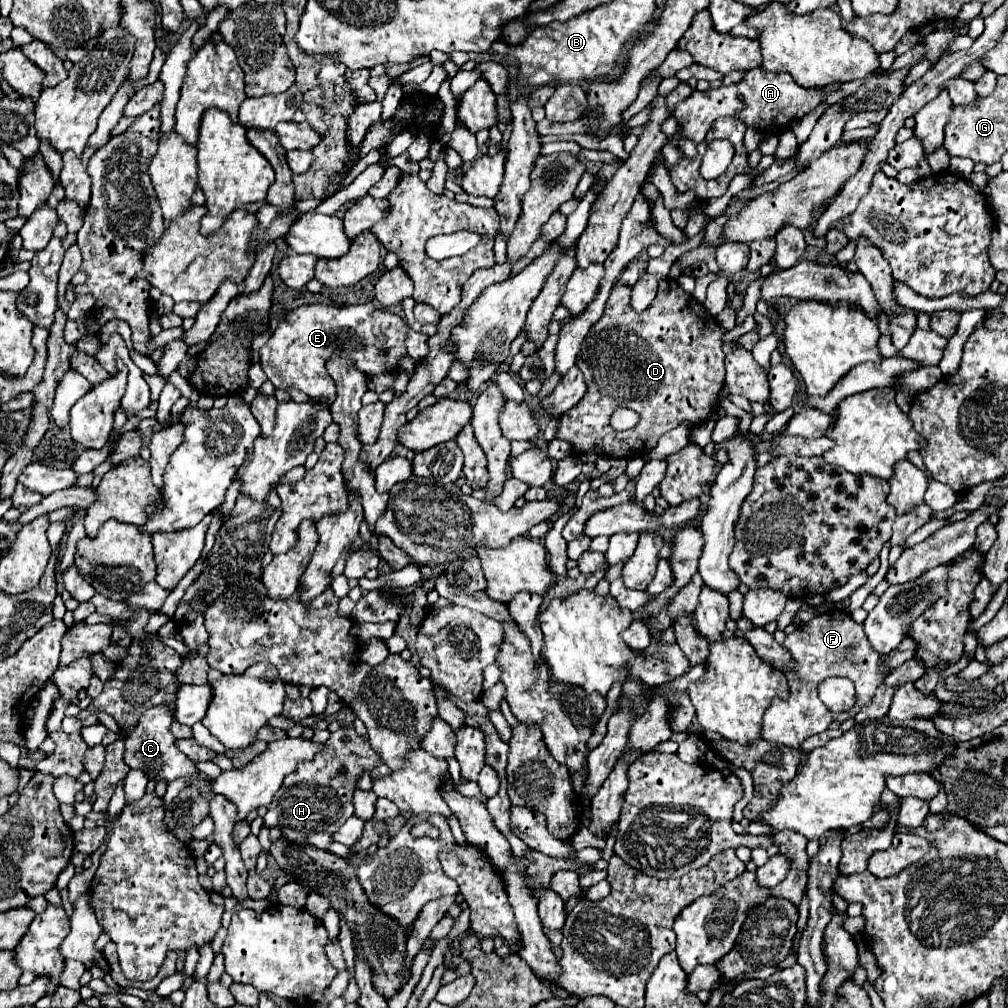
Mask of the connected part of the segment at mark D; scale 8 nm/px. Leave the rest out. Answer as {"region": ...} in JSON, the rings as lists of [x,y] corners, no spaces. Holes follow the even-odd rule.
{"region":[[[644,259],[630,261],[630,265],[622,271],[622,277],[614,285],[606,301],[604,315],[590,329],[588,337],[582,343],[582,351],[578,353],[576,363],[584,373],[588,389],[584,399],[560,417],[560,429],[556,435],[558,439],[564,439],[572,445],[574,455],[584,455],[588,451],[594,451],[596,455],[604,455],[610,459],[646,457],[658,445],[658,439],[666,431],[682,423],[688,423],[688,431],[694,431],[694,427],[710,421],[712,415],[718,411],[718,399],[724,389],[724,373],[726,373],[724,353],[722,353],[724,329],[702,307],[702,303],[698,303],[692,295],[688,295],[678,285],[678,281],[670,277],[660,281],[658,295],[646,311],[642,313],[632,311],[628,305],[630,289],[642,277],[644,271],[646,271]],[[616,407],[634,409],[640,415],[638,425],[628,431],[612,429],[610,415]]]}

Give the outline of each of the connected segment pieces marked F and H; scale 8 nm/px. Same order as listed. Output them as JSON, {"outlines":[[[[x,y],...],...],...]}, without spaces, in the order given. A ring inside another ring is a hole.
{"outlines":[[[[830,609],[806,625],[800,625],[794,633],[790,633],[784,641],[784,647],[796,659],[796,669],[786,671],[790,683],[790,697],[788,699],[774,699],[770,709],[764,713],[762,719],[762,737],[772,743],[780,743],[792,749],[800,749],[802,741],[810,735],[822,733],[828,729],[830,721],[844,721],[854,717],[862,707],[868,707],[874,699],[874,691],[884,683],[890,675],[886,669],[884,653],[870,649],[870,641],[860,623],[856,623],[850,613],[842,609]],[[858,643],[858,645],[854,645]],[[888,671],[888,673],[886,673]],[[826,677],[848,677],[856,685],[856,705],[848,713],[834,715],[826,705],[820,701],[816,693],[816,685]]],[[[352,725],[334,731],[326,741],[326,749],[318,753],[314,761],[298,765],[298,769],[286,777],[274,795],[274,801],[268,805],[264,825],[268,829],[278,827],[286,841],[294,841],[298,845],[314,845],[328,851],[330,843],[334,843],[334,829],[338,829],[338,825],[342,825],[342,821],[354,813],[350,797],[358,789],[362,773],[372,771],[382,763],[384,761],[378,757],[378,751],[372,749],[370,741],[360,737]]]]}

